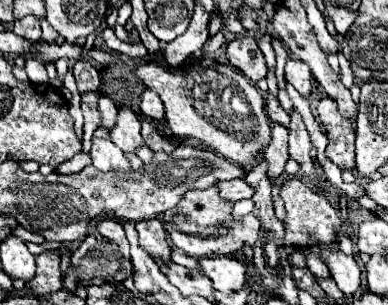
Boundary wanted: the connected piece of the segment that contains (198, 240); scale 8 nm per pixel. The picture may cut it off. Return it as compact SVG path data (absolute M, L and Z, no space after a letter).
M216 188L190 190L182 196L178 206L162 214L162 224L166 226L170 240L192 258L226 256L242 250L244 242L254 246L260 230L260 222L254 214L248 214L242 222L236 222L230 212L232 212L232 202L220 198Z

